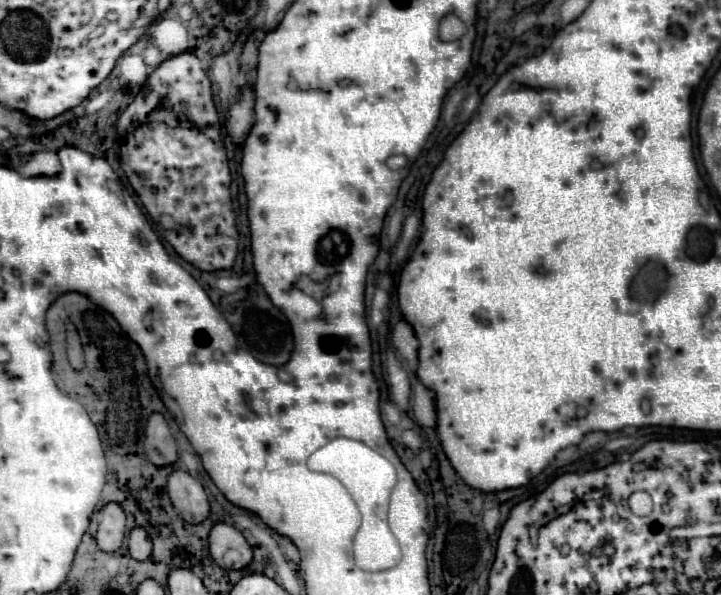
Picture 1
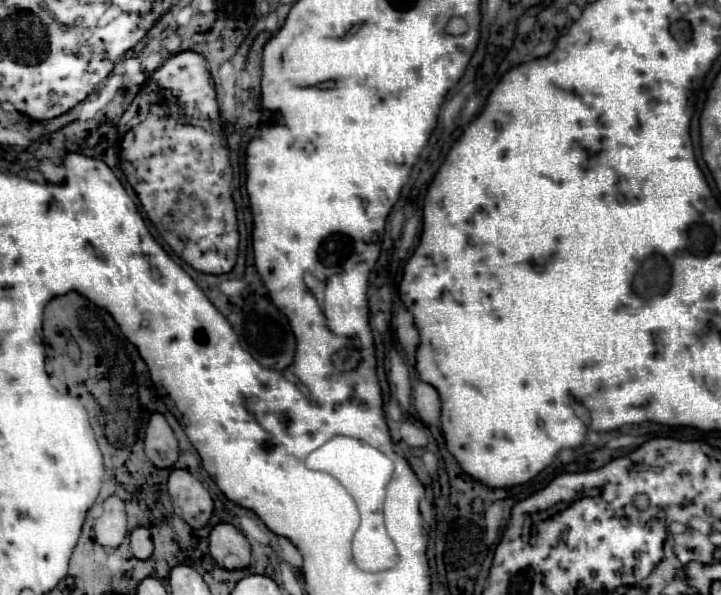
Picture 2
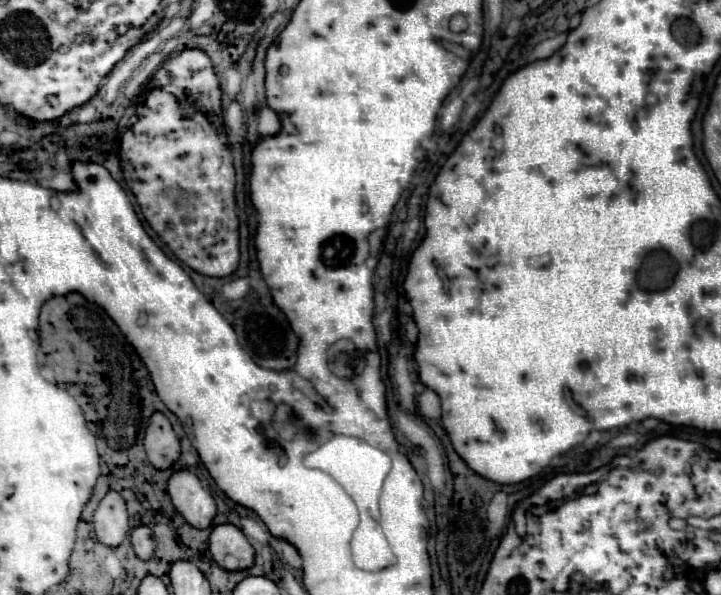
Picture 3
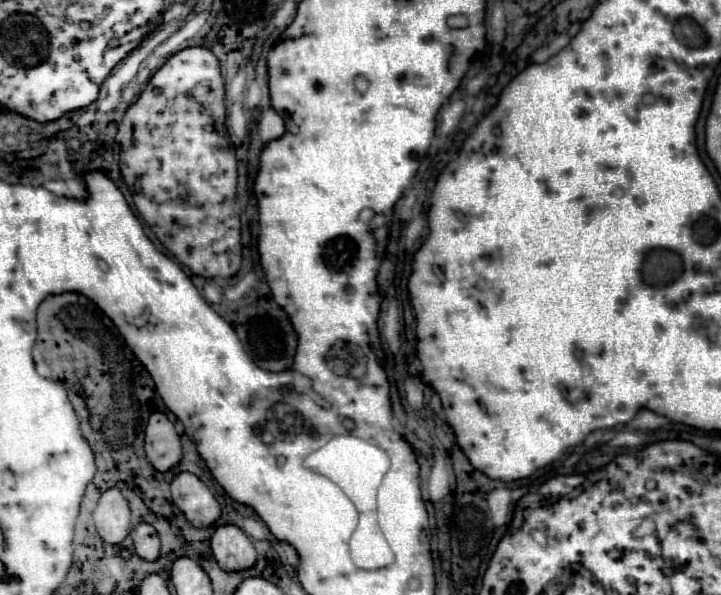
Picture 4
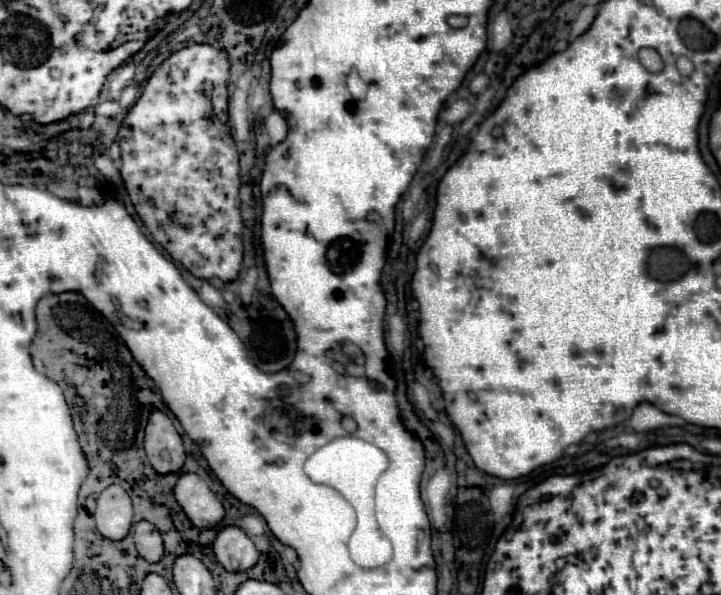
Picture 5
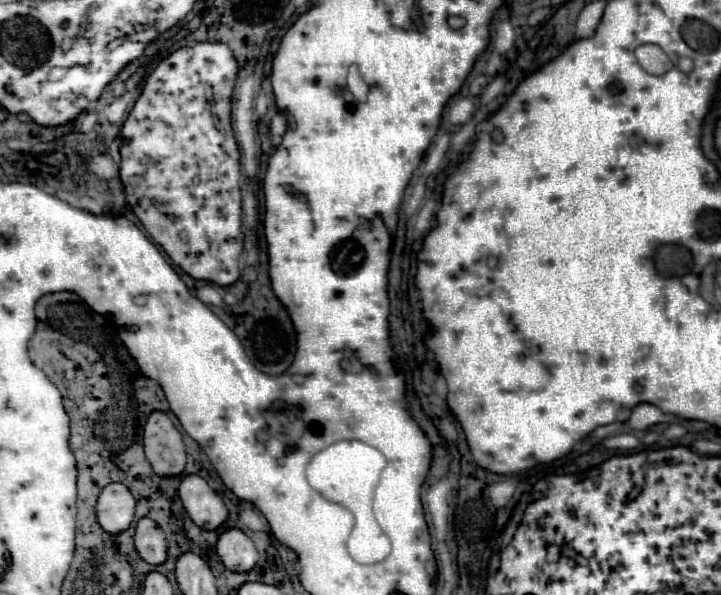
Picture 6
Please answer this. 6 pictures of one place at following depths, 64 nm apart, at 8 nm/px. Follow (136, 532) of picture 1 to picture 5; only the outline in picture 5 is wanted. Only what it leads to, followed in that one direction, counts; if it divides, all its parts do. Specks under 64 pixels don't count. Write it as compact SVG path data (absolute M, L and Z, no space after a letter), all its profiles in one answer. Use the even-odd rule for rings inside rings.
M140 520L134 526L134 542L136 542L136 550L138 554L146 560L146 562L160 562L160 558L164 556L164 546L162 546L162 536L156 530L154 524Z

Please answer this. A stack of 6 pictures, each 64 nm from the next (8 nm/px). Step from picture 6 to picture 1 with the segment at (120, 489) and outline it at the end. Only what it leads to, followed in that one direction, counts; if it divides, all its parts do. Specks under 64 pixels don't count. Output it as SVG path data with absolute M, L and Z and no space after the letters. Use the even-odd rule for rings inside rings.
M108 502L102 508L102 520L98 524L98 548L104 552L114 552L120 548L126 534L126 516L120 504Z

